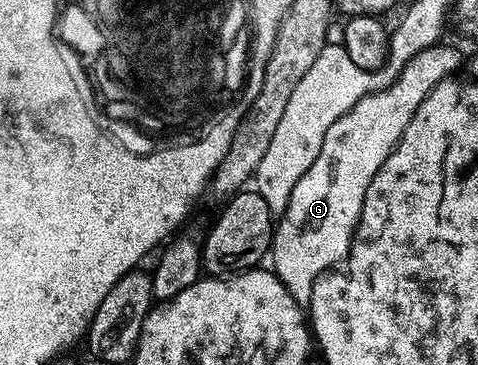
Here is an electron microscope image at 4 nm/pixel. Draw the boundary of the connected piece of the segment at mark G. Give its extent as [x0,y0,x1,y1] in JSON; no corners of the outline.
[270,44,462,304]

